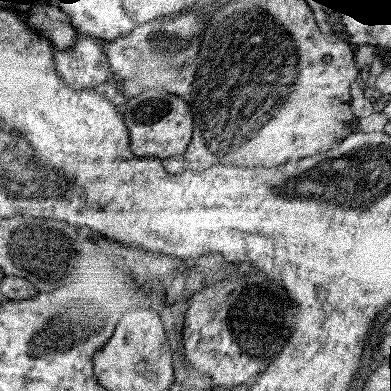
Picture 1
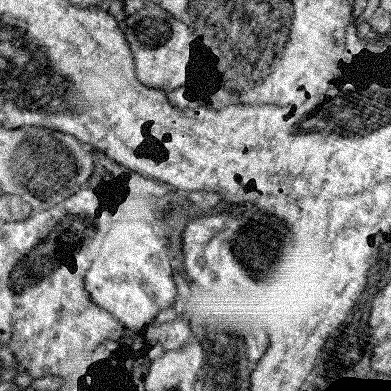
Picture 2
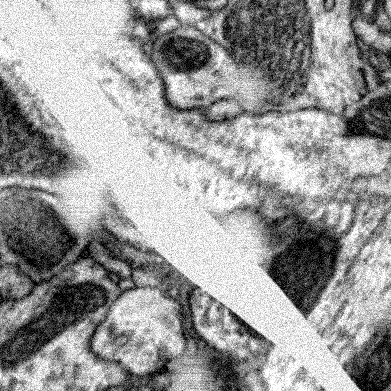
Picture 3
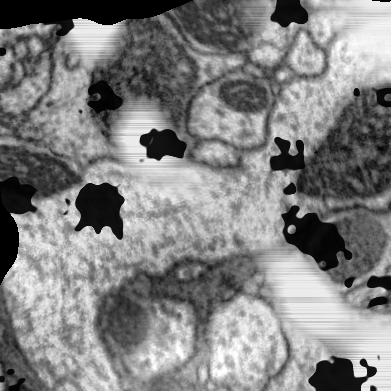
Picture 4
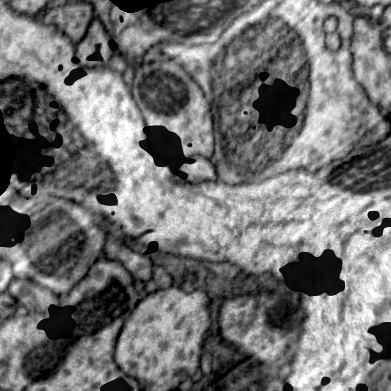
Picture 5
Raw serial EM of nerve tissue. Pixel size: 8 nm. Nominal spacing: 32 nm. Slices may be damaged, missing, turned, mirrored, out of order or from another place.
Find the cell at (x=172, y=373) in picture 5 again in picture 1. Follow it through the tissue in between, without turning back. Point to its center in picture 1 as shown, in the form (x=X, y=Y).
(x=135, y=369)

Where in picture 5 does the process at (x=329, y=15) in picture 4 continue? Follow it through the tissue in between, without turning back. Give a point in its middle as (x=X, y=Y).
(x=75, y=18)

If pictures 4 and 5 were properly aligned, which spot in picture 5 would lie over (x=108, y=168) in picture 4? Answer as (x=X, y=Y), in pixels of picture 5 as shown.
(x=285, y=180)

